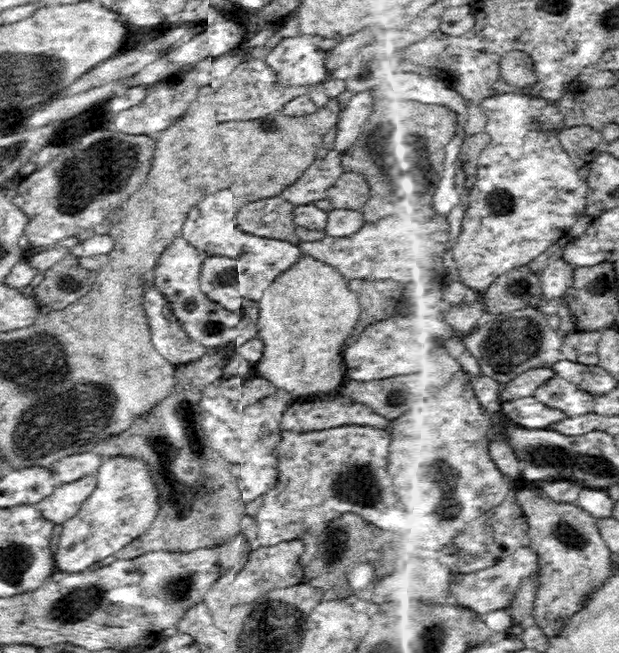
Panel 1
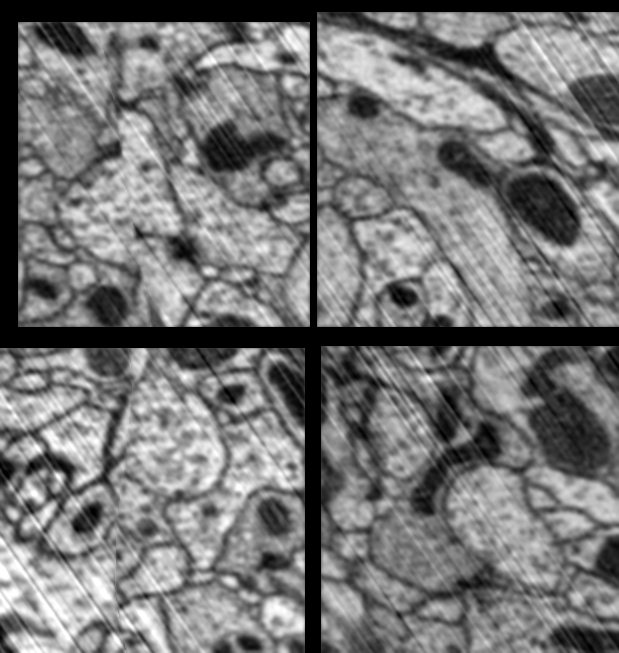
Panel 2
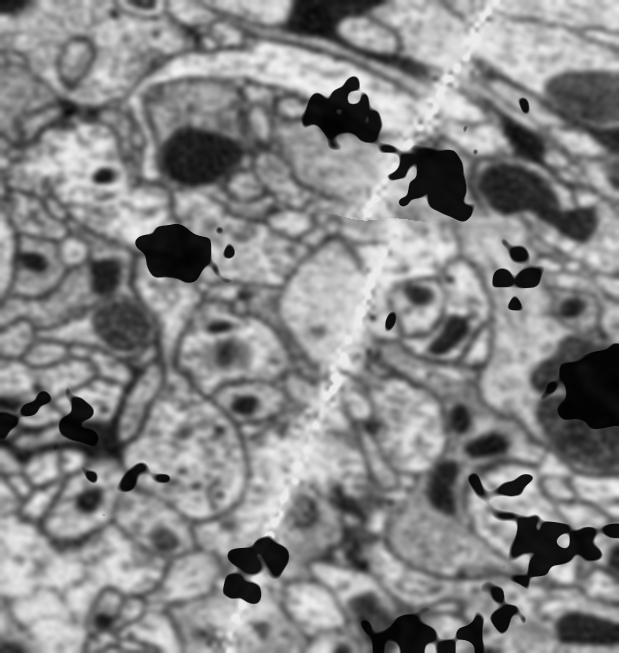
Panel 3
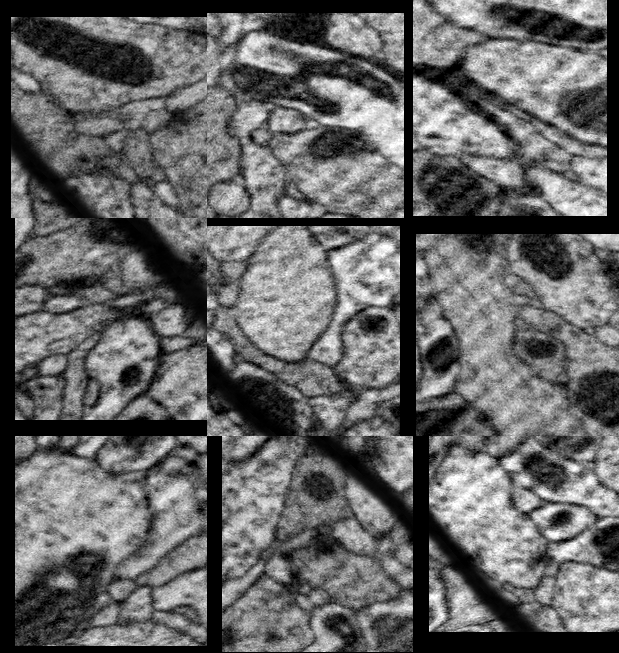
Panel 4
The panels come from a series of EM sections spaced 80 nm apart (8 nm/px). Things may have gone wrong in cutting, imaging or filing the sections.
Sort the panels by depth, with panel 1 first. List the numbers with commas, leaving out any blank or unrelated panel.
1, 3, 2, 4

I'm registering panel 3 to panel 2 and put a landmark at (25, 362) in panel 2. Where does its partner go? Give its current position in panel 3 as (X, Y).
(39, 333)

